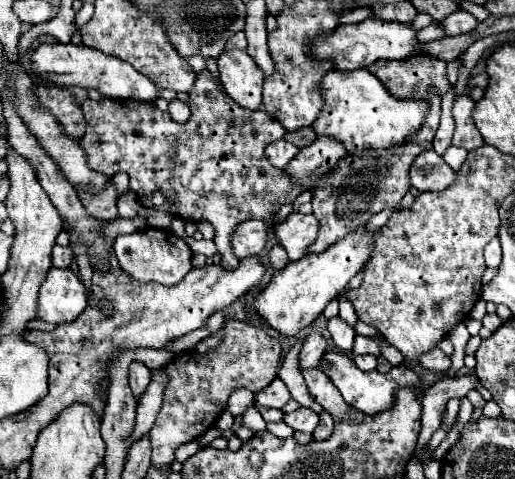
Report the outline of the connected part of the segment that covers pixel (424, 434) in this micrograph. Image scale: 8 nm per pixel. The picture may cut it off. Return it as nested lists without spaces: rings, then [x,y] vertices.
[[[471,375],[465,377],[445,377],[429,387],[423,397],[423,417],[421,417],[421,433],[417,441],[417,449],[423,449],[431,435],[441,425],[441,415],[445,411],[445,403],[453,397],[465,397],[473,389]]]

